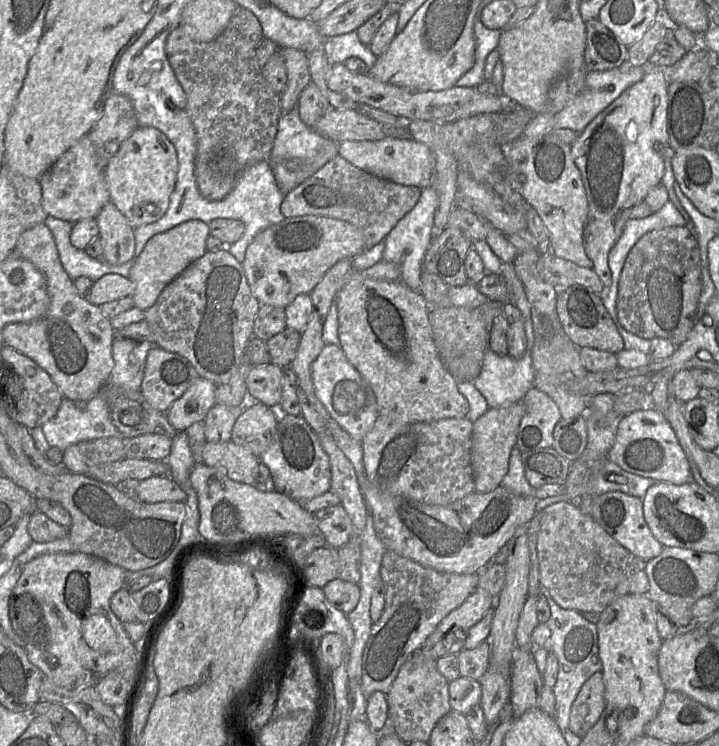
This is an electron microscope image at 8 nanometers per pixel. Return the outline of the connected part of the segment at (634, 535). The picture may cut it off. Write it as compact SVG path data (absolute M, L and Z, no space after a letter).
M621 491L604 493L594 499L592 517L623 547L644 561L661 554L664 546L653 536L645 521L642 499Z

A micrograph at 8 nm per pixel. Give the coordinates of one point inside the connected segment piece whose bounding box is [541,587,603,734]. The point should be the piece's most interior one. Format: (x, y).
(574, 641)

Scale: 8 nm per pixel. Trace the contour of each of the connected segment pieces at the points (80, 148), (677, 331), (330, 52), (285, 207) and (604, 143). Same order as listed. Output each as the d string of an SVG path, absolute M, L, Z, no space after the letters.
M87 136L82 137L70 147L38 179L42 189L42 207L48 216L76 223L94 218L110 202L110 194L96 150Z
M668 226L642 236L628 253L618 283L617 315L629 332L650 340L665 338L677 347L700 319L701 292L698 241L687 226Z
M356 31L328 38L325 43L325 54L332 64L344 64L350 57L360 58L369 69L377 59L370 48L360 42Z
M341 156L326 163L315 174L285 195L280 210L285 218L322 216L346 221L357 227L368 250L384 240L400 219L417 204L422 189L376 177Z
M646 67L642 80L598 114L571 145L571 155L581 173L588 200L584 248L605 289L612 284L609 253L623 233L630 209L644 201L649 190L661 183L664 174L662 147L669 145L665 69Z

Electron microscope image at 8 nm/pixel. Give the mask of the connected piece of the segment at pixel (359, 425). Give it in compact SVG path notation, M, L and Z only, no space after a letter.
M325 344L311 366L311 376L317 398L330 416L352 438L361 442L373 427L379 414L376 397L370 386L347 360L340 345Z

